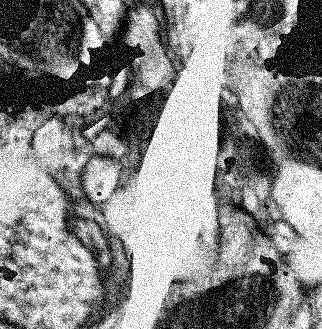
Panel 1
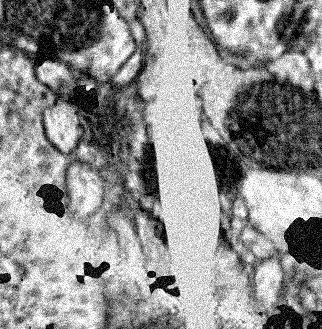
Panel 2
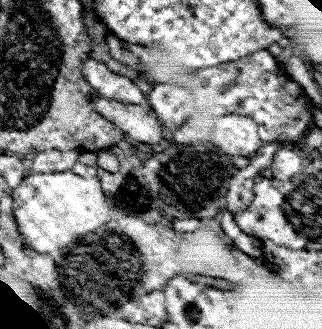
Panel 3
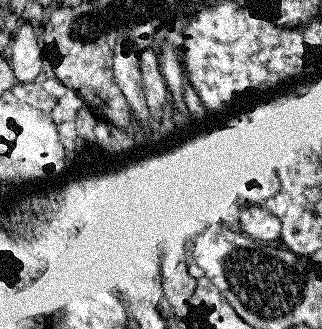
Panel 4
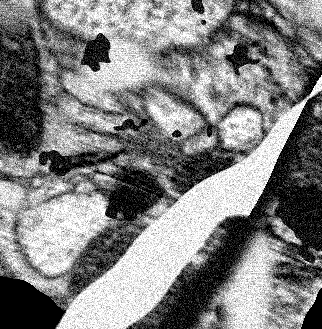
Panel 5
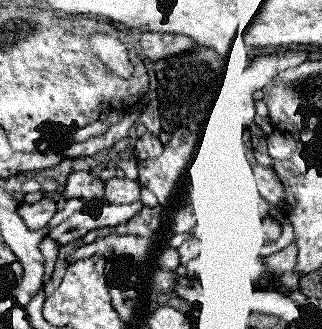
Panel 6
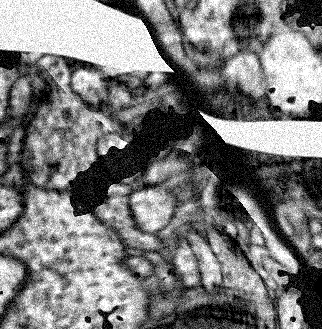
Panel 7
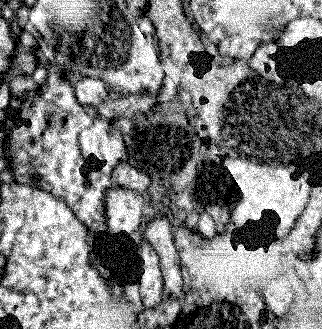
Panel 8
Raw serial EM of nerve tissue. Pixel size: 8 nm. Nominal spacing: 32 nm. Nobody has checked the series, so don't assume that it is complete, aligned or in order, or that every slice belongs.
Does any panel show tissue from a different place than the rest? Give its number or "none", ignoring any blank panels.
6

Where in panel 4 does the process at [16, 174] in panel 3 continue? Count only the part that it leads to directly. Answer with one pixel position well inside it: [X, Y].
[26, 65]

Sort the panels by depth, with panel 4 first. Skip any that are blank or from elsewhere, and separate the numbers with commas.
4, 7, 2, 5, 8, 1, 3

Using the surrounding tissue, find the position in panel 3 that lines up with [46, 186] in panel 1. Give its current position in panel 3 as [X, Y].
[203, 59]

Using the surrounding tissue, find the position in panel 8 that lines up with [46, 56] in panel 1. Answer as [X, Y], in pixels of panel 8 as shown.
[92, 59]

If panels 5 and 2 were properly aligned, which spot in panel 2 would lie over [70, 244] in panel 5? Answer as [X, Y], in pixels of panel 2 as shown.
[287, 188]

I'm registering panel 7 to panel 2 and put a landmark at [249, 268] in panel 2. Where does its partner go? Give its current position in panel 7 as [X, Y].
[272, 293]

